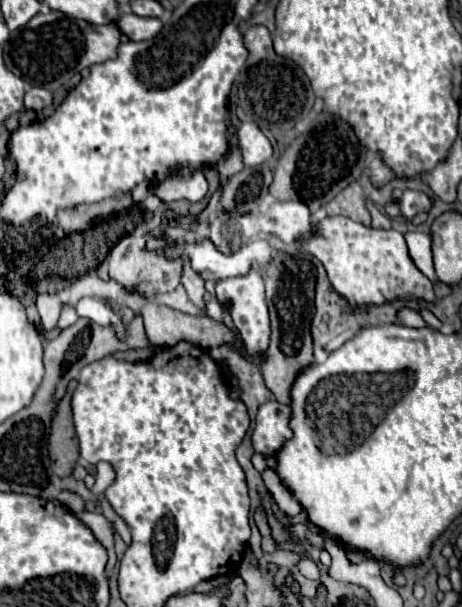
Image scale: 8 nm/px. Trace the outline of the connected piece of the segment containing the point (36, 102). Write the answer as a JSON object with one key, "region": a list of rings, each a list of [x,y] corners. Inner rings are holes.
{"region":[[[31,88],[25,94],[23,100],[23,110],[33,110],[33,112],[41,112],[43,108],[49,108],[53,104],[53,94],[47,92],[45,88]]]}

